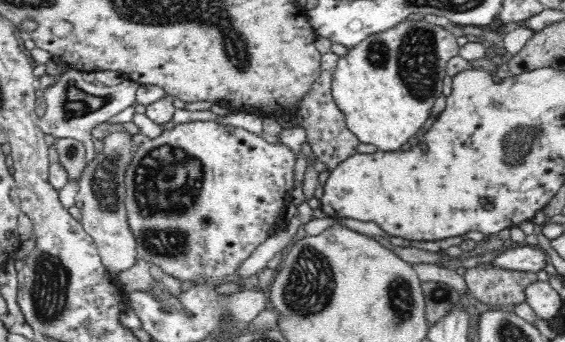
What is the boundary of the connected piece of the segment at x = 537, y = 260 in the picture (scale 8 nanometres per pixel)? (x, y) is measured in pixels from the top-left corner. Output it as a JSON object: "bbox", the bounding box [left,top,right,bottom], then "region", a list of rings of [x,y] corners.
{"bbox":[489,245,547,273],"region":[[[518,245],[517,248],[508,248],[500,252],[489,264],[502,270],[536,273],[546,267],[547,254],[544,252],[544,246]]]}

